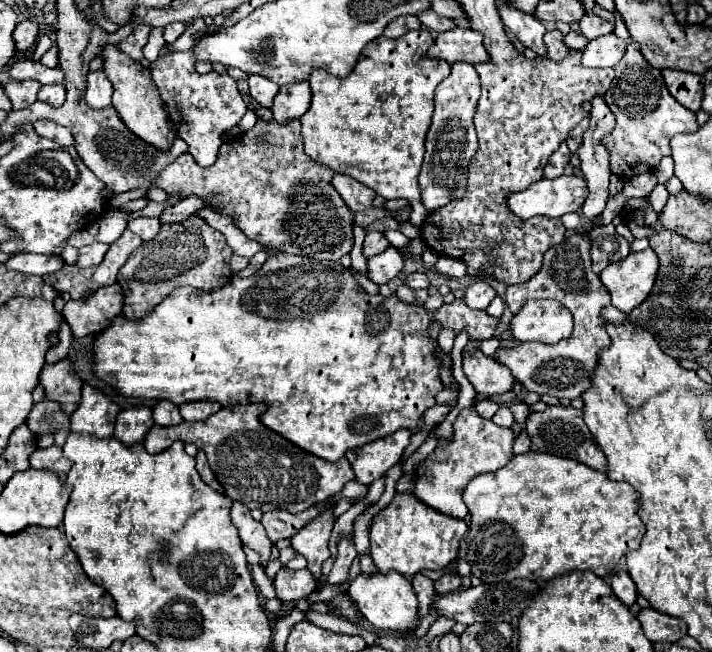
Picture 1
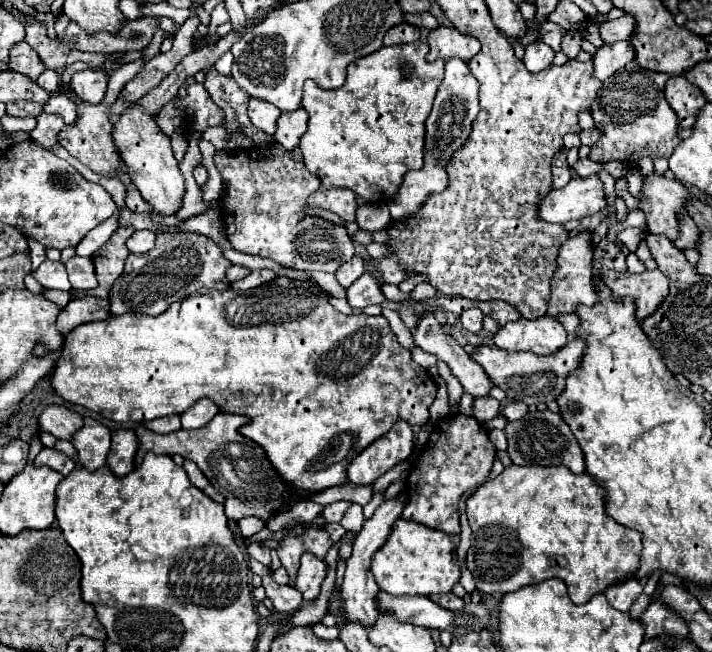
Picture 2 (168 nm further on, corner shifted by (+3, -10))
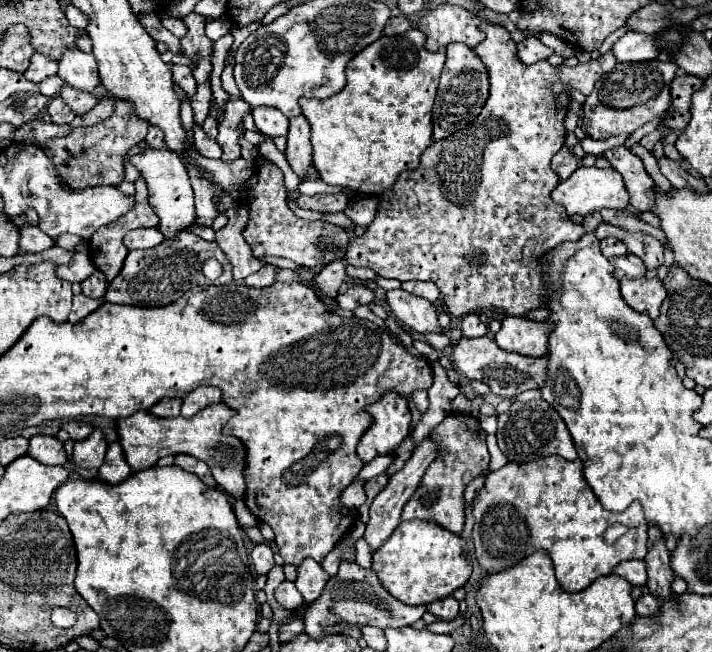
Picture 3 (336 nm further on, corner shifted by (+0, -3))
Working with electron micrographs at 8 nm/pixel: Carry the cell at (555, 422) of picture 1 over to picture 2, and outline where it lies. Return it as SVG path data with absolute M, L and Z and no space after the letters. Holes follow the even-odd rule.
M534 410L528 412L524 418L516 420L516 422L508 422L504 428L504 434L508 438L508 456L512 460L512 464L518 466L568 466L574 474L582 474L584 472L584 458L582 458L582 450L574 438L574 434L570 434L570 428L566 426L566 422L562 422L560 414L552 412L552 410Z

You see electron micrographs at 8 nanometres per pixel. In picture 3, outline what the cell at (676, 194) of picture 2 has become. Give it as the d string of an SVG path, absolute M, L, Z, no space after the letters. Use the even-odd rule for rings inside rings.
M615 147L611 151L605 151L605 159L609 159L613 169L623 175L629 197L631 197L631 205L641 213L653 211L655 183L649 177L649 173L645 171L643 161L637 155L633 155L627 147Z

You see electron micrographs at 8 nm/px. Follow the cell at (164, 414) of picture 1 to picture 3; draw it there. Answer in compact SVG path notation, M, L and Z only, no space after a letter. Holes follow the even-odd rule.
M163 399L157 405L153 405L151 413L161 419L177 417L177 415L181 415L181 399Z

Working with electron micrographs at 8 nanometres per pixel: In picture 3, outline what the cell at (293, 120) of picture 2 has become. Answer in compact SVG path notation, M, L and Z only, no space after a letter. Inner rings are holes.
M299 115L289 119L289 133L287 133L287 161L293 171L303 179L311 165L311 143L309 143L309 121Z

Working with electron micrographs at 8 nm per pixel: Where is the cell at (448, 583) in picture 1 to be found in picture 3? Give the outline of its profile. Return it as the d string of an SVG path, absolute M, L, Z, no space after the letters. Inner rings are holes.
M449 595L445 599L439 599L437 603L431 603L429 611L441 619L455 619L455 615L459 613L459 601L453 595Z

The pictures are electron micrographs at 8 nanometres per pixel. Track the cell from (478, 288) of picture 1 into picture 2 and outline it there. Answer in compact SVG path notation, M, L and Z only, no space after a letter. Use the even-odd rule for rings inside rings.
M470 308L470 310L464 310L462 316L460 316L460 322L462 322L462 328L466 332L472 332L472 334L478 334L482 330L482 318L484 314L478 310L478 308Z

